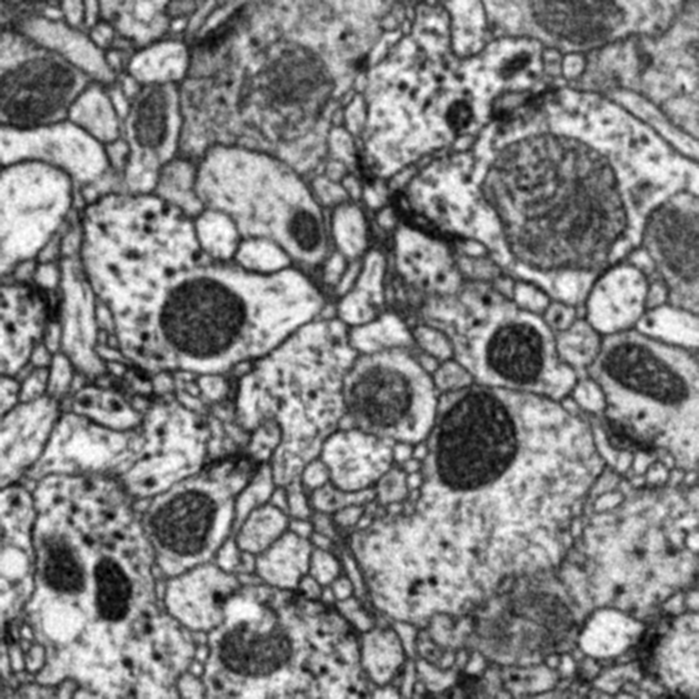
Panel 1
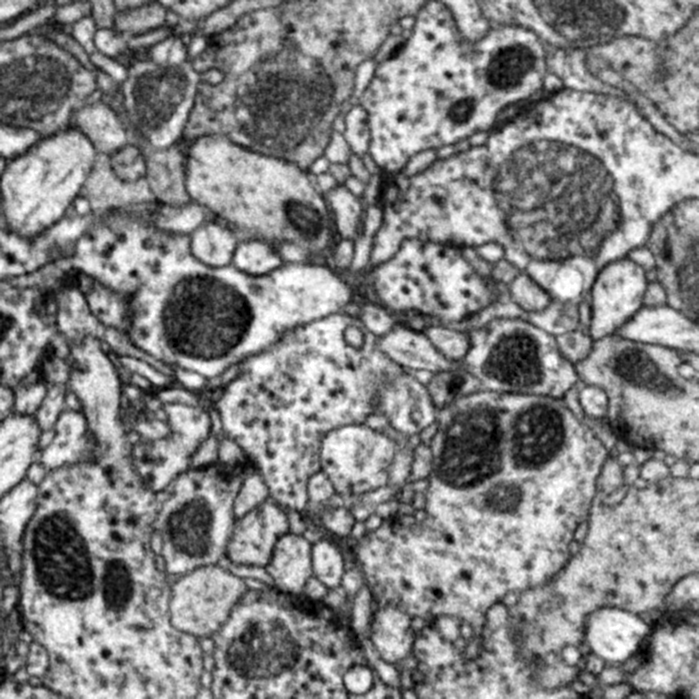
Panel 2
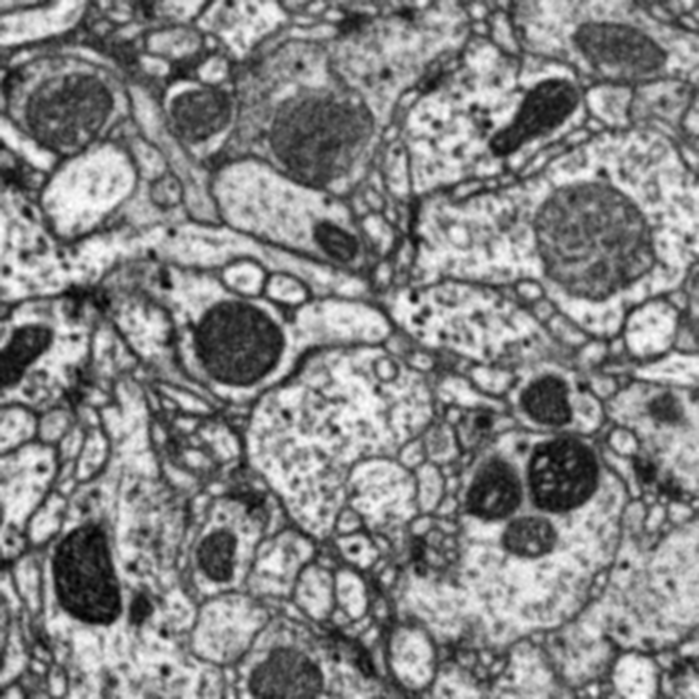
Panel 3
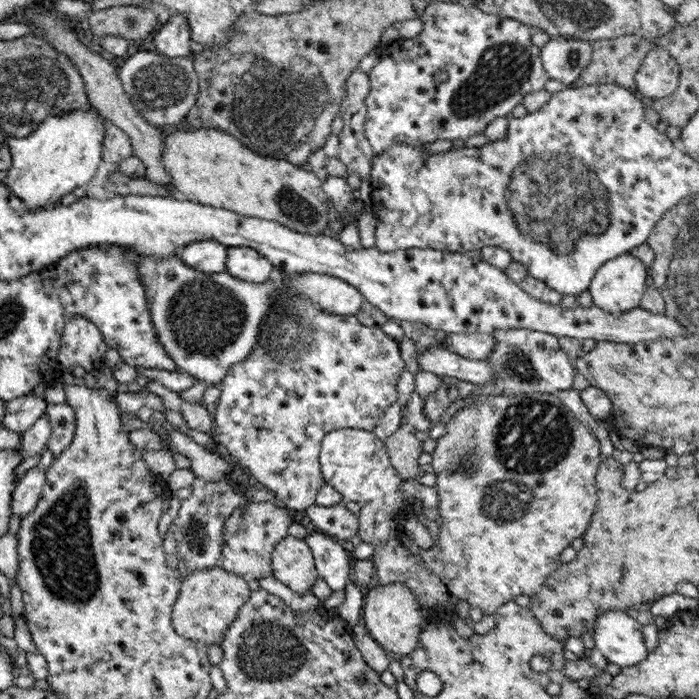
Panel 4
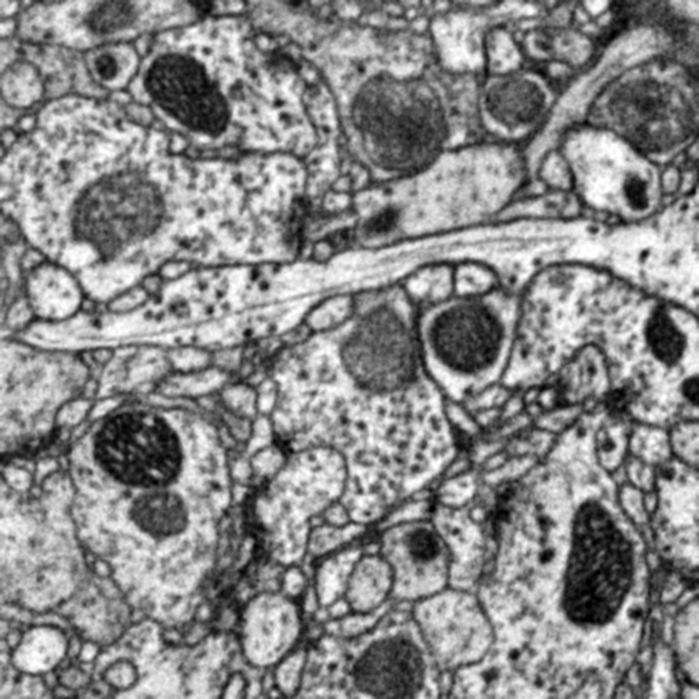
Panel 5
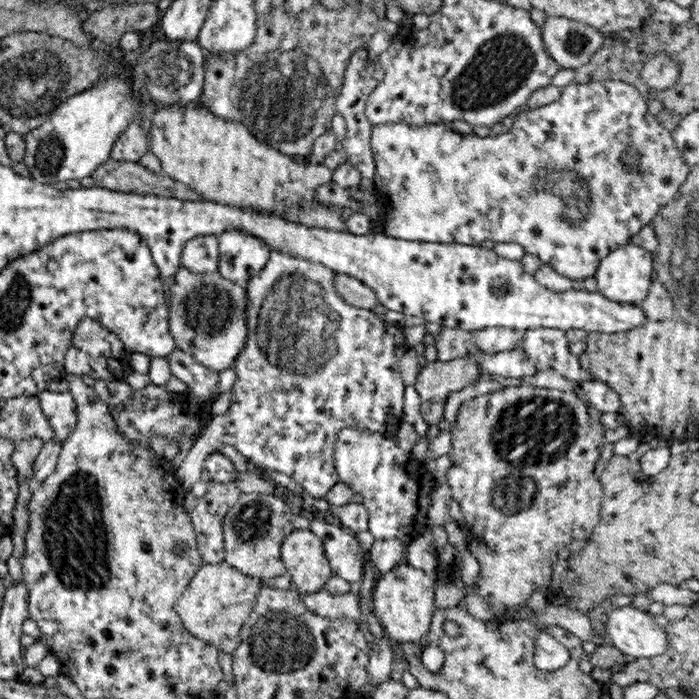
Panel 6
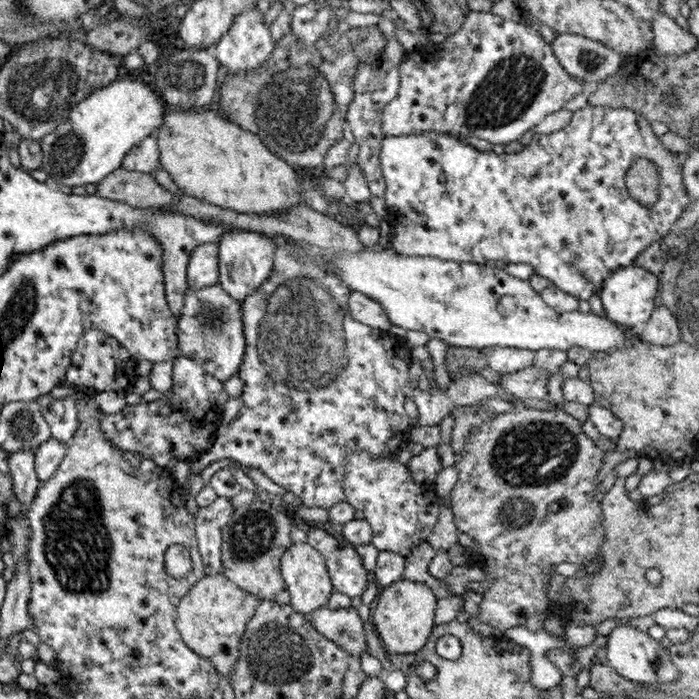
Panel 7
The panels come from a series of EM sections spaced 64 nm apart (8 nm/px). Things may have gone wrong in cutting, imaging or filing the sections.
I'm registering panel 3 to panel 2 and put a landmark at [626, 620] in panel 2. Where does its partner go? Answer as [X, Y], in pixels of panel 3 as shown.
[646, 662]

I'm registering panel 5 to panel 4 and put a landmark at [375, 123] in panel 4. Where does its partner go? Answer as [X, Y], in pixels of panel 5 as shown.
[301, 138]

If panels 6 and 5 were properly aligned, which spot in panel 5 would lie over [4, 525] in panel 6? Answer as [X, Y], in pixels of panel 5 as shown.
[668, 558]

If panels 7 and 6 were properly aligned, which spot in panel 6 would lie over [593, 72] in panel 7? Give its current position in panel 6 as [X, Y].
[580, 50]

